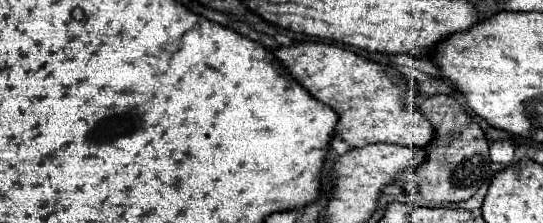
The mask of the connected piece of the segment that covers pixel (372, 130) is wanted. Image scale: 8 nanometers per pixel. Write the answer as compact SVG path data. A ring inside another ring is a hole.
M293 43L279 47L273 55L285 65L289 75L301 83L317 101L333 107L339 121L335 135L349 147L365 147L369 143L393 143L407 147L425 147L433 139L431 123L405 105L407 81L397 73L389 73L385 65L373 63L353 51L337 47L333 43Z

